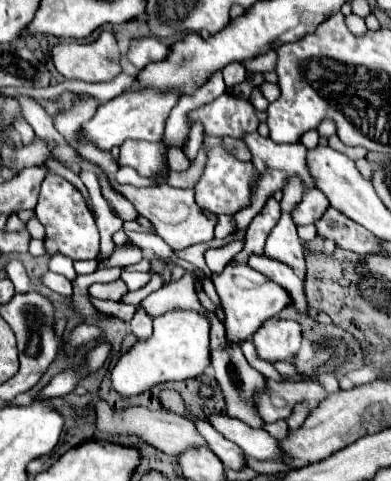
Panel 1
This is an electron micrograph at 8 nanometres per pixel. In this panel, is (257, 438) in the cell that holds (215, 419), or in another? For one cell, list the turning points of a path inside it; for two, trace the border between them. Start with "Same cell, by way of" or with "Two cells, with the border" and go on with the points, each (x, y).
Same cell, by way of (236, 429)

